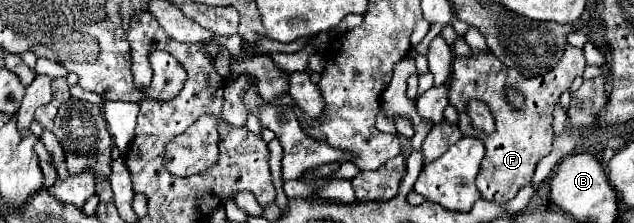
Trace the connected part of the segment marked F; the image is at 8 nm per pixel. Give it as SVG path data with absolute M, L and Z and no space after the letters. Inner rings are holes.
M566 46L566 52L562 60L558 62L556 68L546 72L544 76L538 78L520 78L516 70L510 70L508 66L502 66L494 54L472 54L470 58L454 58L452 62L452 76L448 80L450 84L450 104L456 106L458 116L460 116L460 130L464 136L476 136L484 142L486 154L480 164L480 172L476 176L476 186L482 194L484 200L490 202L508 202L512 200L518 190L526 184L530 184L534 168L540 158L544 158L552 150L552 110L562 96L572 84L572 80L584 72L586 60L582 50L574 46ZM512 86L518 90L526 100L522 108L510 106L506 98L506 88ZM470 100L482 100L488 104L494 120L496 120L496 130L494 134L484 134L476 130L470 124L470 116L466 112L466 106Z

